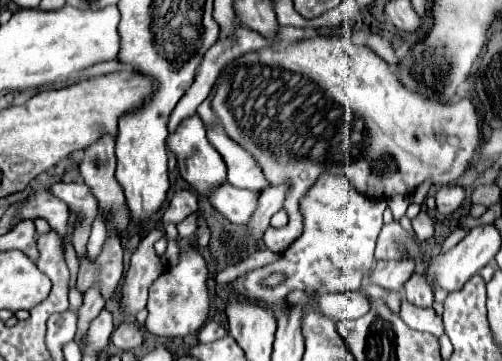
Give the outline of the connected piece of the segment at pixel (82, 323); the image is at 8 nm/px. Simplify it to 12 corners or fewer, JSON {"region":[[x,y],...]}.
{"region":[[99,284],[83,294],[75,342],[81,342],[91,320],[103,310]]}

